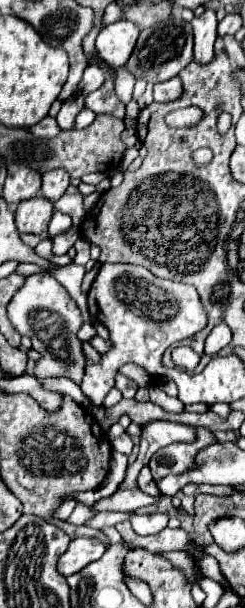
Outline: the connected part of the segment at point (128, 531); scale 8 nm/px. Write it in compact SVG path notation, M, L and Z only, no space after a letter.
M127 520L119 522L115 528L121 534L121 538L125 538L131 544L131 548L143 546L145 550L157 552L157 554L175 552L175 550L177 552L187 552L193 558L193 562L195 562L195 574L197 574L197 578L205 576L203 570L201 570L201 566L199 566L199 556L195 554L195 548L199 548L203 552L203 546L199 546L193 540L193 536L189 532L185 532L183 528L177 528L177 530L165 528L159 534L153 534L153 536L139 536L139 534L135 534L133 528L131 528L131 522L127 522Z

